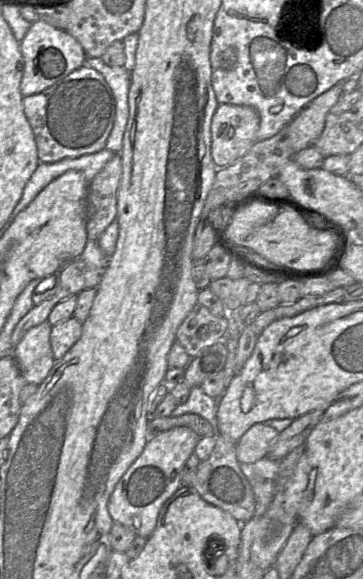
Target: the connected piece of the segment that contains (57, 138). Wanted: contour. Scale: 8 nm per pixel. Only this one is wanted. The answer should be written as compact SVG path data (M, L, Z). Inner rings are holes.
M81 66L45 90L23 97L26 118L34 133L39 162L53 163L65 158L77 158L106 148L116 115L116 102L104 77L89 66Z

